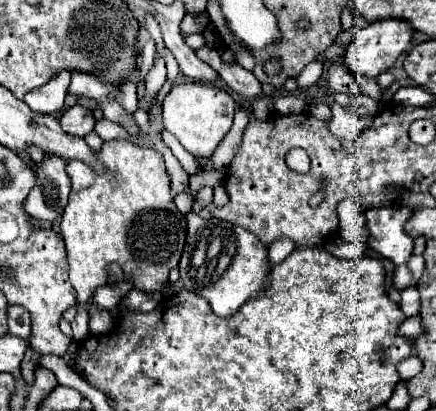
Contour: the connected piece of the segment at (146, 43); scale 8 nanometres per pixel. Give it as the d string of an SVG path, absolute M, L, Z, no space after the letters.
M143 29L139 31L139 48L141 50L142 57L142 61L140 63L140 80L138 82L137 92L138 104L140 106L141 100L145 94L145 76L153 66L156 52L154 40L151 38L149 33Z

